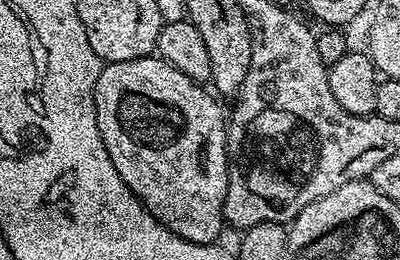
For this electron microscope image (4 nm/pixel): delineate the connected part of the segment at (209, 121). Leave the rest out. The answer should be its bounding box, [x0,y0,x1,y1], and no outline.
[94,57,228,243]

